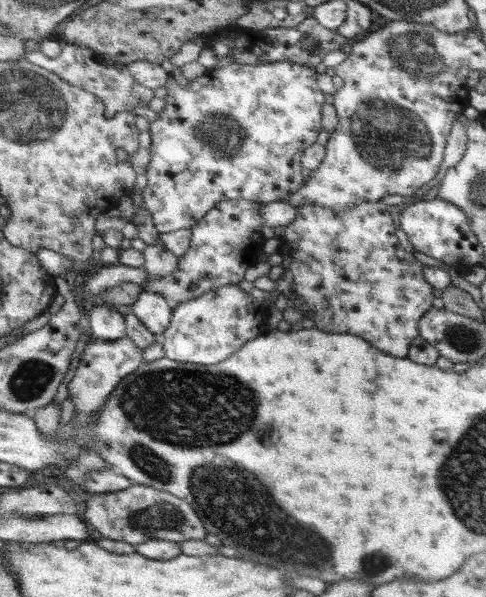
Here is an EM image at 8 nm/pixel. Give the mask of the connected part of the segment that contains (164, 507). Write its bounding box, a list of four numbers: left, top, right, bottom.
[82,483,209,545]

